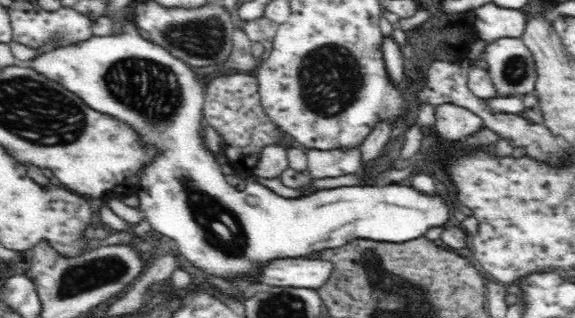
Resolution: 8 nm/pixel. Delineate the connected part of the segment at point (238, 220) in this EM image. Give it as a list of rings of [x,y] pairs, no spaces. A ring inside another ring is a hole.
[[[130,18],[118,20],[122,22],[113,23],[114,33],[86,38],[85,41],[73,42],[46,54],[33,56],[27,66],[44,74],[46,78],[54,79],[62,86],[66,86],[70,92],[78,94],[92,110],[98,110],[100,114],[110,114],[112,118],[118,118],[120,122],[134,126],[134,130],[138,130],[138,138],[142,138],[146,146],[154,146],[154,150],[158,150],[153,156],[154,162],[142,168],[138,177],[139,192],[150,196],[138,193],[139,203],[136,206],[122,204],[118,196],[111,196],[105,201],[127,224],[136,226],[140,222],[145,222],[154,232],[176,240],[180,252],[186,258],[190,258],[194,266],[214,276],[228,276],[234,272],[248,272],[248,268],[266,264],[277,258],[306,257],[312,250],[316,252],[330,248],[345,250],[347,244],[356,239],[387,243],[408,242],[425,235],[428,228],[448,222],[448,208],[438,196],[428,198],[428,194],[422,196],[420,190],[406,188],[405,184],[398,183],[324,189],[313,195],[300,197],[300,200],[298,197],[288,200],[272,190],[264,190],[266,196],[264,202],[260,198],[260,208],[250,206],[246,202],[246,194],[239,192],[226,180],[224,166],[228,163],[220,162],[218,154],[207,144],[205,127],[202,123],[204,120],[202,106],[206,98],[205,83],[198,81],[196,74],[186,62],[176,60],[168,50],[158,46],[158,43],[152,42],[150,38],[142,38],[142,34],[139,34],[137,29],[134,30],[134,22],[130,22]]]

